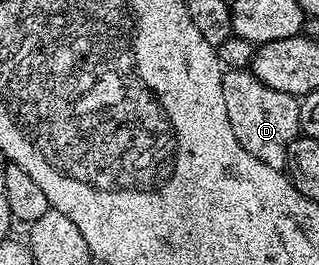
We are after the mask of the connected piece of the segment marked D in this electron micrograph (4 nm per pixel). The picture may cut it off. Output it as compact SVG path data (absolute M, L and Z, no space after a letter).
M228 69L222 76L222 95L226 99L226 116L234 127L234 139L254 155L275 169L284 169L288 163L288 148L295 137L301 136L300 101L266 87L248 69Z

